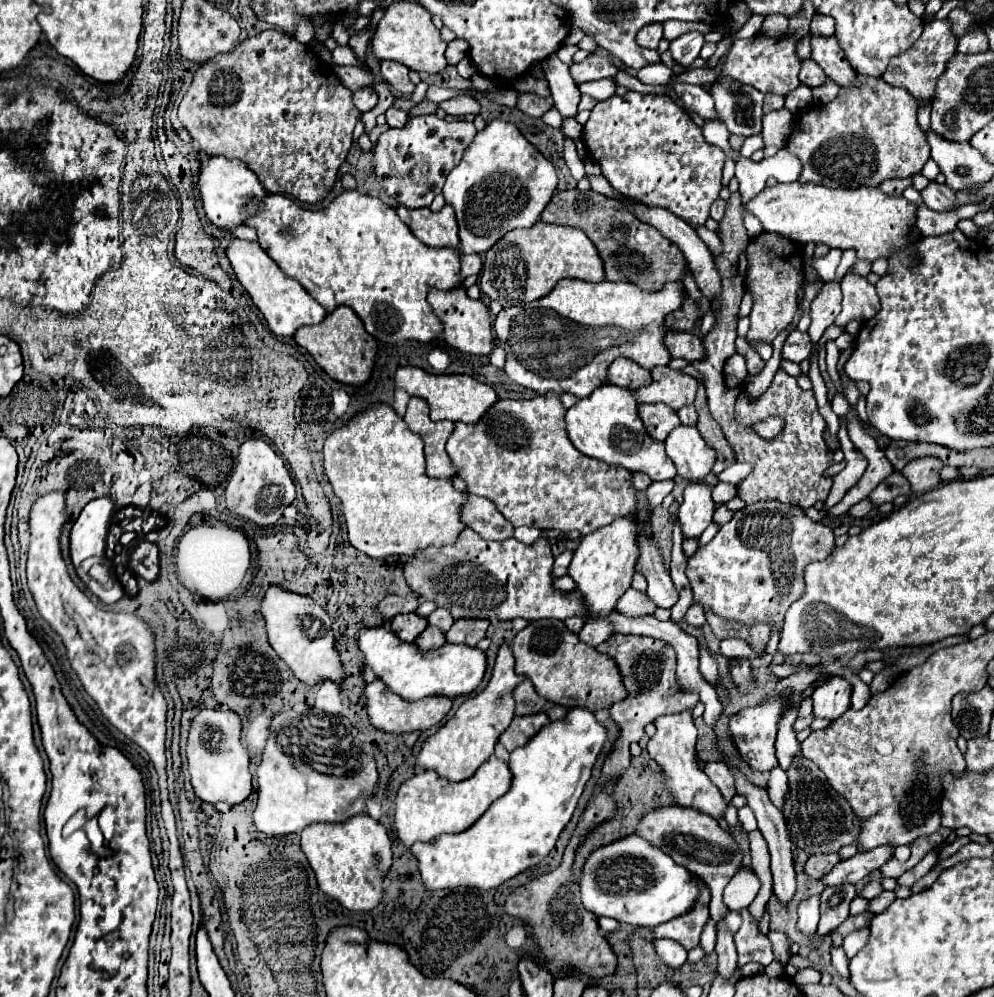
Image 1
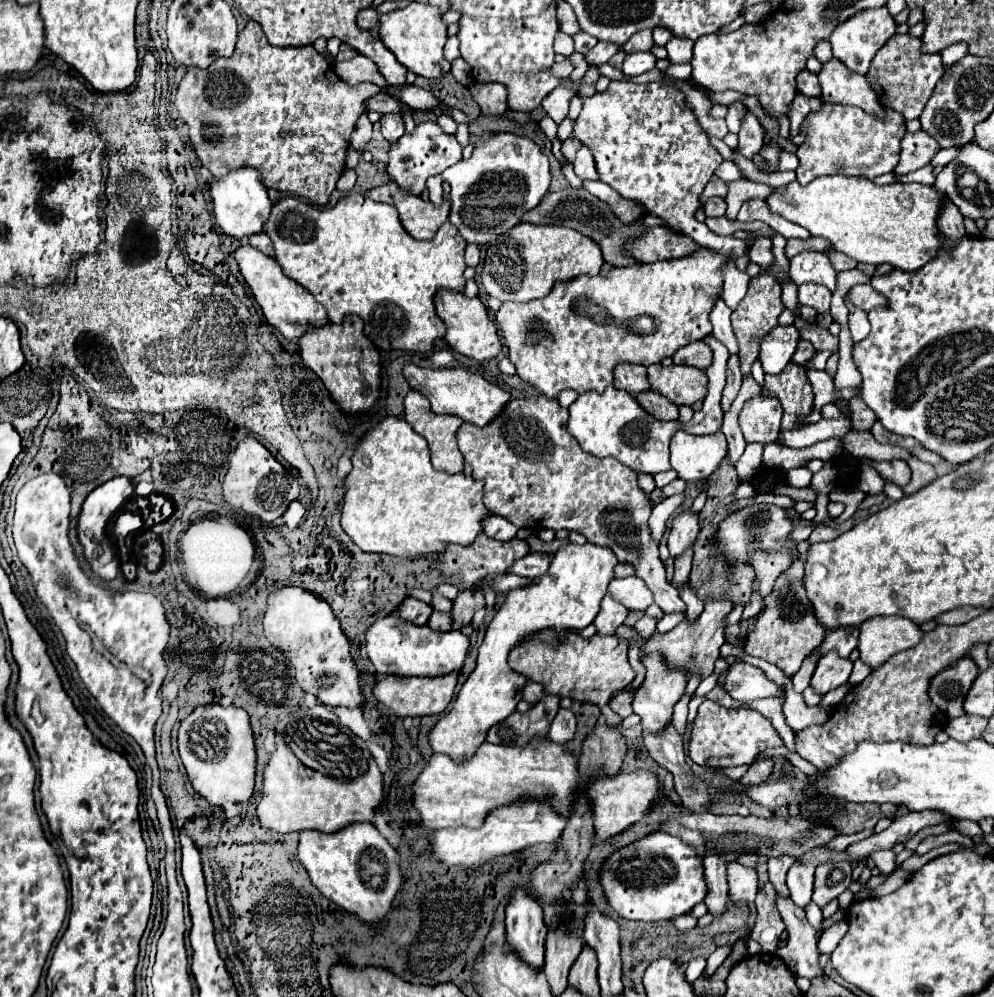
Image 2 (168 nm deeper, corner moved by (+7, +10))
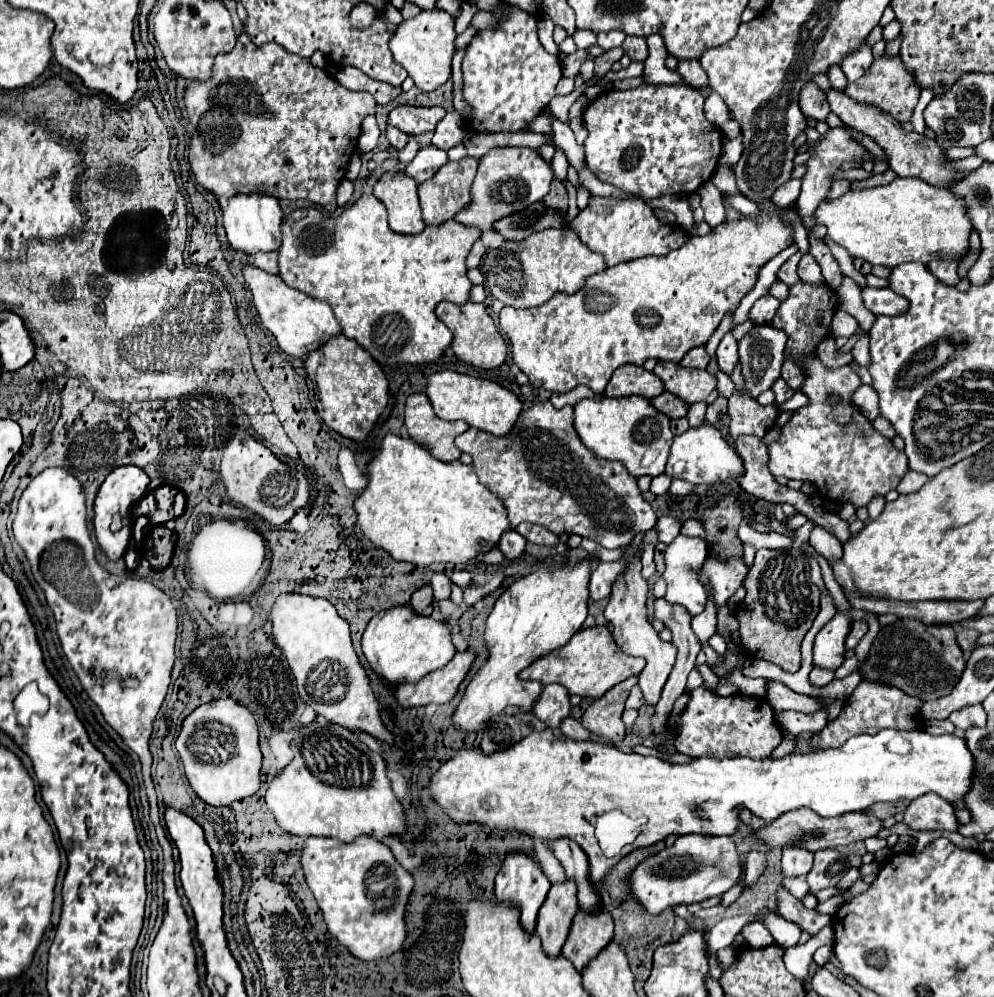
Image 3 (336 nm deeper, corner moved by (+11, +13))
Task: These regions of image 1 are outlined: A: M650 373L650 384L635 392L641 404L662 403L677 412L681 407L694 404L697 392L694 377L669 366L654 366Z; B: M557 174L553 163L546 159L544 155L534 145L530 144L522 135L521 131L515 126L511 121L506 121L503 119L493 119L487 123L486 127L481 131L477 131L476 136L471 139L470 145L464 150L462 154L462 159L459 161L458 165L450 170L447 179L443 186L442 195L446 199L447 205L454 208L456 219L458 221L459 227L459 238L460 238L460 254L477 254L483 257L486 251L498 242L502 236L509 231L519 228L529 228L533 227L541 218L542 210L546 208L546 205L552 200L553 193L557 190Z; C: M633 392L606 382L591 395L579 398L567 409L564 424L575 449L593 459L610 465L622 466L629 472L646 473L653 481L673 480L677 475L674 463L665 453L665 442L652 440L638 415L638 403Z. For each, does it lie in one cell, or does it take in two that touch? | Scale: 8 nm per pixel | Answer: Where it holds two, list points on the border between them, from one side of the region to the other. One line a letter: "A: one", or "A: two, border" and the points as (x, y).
A: one
B: one
C: one

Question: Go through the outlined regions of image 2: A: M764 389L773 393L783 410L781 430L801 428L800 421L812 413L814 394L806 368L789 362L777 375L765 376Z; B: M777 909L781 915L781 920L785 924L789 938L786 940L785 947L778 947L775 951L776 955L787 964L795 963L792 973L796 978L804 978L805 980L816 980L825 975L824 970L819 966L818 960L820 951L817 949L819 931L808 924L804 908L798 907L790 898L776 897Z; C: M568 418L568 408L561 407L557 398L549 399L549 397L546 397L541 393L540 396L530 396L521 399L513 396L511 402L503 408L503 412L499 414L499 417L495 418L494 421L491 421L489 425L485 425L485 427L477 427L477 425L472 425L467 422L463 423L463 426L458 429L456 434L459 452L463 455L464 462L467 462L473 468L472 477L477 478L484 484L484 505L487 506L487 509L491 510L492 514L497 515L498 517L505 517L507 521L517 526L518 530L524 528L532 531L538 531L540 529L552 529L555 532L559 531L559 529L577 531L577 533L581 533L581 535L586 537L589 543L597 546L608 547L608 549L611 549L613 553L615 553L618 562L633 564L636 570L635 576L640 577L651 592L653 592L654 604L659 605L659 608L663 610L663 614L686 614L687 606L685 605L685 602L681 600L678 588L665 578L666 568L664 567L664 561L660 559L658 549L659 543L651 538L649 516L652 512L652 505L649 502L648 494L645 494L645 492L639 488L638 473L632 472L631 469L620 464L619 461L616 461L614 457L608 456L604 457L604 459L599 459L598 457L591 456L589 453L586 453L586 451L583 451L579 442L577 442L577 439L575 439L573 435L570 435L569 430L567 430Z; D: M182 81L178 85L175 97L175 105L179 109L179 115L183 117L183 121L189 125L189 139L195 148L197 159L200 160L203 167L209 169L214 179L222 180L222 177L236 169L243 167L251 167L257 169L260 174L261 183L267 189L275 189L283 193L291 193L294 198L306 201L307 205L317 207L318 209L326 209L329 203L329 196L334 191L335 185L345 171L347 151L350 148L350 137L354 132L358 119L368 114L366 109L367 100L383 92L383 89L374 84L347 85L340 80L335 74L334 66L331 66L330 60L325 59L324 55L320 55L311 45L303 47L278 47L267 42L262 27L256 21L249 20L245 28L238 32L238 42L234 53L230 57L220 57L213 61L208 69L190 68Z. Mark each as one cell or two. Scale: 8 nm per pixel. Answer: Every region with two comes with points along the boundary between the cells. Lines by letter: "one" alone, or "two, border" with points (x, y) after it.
A: one
B: one
C: one
D: one

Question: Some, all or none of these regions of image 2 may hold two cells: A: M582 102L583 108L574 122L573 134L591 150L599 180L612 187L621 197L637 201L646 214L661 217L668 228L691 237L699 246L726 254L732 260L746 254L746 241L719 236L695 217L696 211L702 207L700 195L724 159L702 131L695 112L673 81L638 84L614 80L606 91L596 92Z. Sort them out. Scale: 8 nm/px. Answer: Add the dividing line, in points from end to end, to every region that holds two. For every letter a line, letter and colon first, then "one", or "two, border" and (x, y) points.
A: one

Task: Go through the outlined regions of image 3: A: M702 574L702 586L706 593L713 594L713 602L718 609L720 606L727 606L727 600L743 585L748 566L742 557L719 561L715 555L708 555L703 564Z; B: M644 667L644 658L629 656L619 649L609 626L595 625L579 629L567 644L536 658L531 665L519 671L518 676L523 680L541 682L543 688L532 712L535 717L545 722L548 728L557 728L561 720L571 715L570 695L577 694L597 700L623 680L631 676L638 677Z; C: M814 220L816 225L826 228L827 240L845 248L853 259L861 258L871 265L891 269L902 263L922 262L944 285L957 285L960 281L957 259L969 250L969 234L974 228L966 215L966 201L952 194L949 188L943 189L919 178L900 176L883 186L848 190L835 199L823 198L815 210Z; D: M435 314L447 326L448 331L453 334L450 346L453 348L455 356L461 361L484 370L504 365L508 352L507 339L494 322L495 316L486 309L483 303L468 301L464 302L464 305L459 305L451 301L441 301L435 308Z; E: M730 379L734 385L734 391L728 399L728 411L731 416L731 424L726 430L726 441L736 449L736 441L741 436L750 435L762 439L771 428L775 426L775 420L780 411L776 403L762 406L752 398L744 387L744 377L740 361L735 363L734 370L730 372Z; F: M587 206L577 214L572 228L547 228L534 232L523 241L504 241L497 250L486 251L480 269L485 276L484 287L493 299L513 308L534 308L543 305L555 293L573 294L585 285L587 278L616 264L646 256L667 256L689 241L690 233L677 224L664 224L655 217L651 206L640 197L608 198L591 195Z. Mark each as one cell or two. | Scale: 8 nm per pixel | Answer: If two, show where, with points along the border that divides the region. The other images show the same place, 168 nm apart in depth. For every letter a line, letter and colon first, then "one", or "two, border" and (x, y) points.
A: one
B: two, border (543, 685), (546, 683), (559, 683), (570, 694)
C: two, border (956, 260), (940, 256), (925, 264)
D: one
E: one
F: two, border (572, 228), (590, 249), (597, 252), (603, 258), (604, 263), (608, 267)

